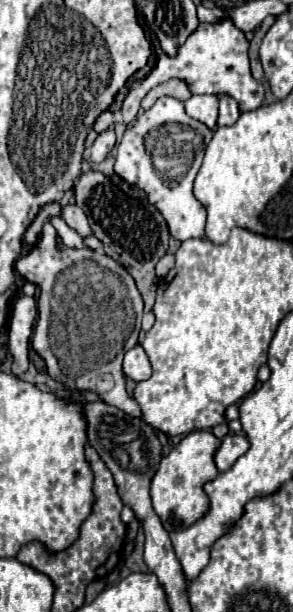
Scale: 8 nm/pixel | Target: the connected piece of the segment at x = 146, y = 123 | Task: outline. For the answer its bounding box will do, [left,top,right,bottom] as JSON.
[114,97,212,241]

